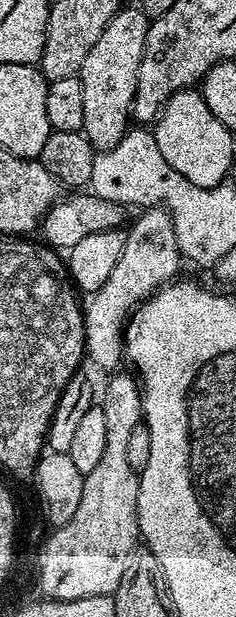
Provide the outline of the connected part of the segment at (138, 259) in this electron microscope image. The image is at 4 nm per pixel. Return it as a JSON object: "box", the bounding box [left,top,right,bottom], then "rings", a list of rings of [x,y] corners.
{"box":[83,208,181,368],"rings":[[[148,208],[126,229],[125,250],[117,258],[117,266],[109,274],[105,286],[90,293],[83,312],[85,352],[99,368],[115,368],[125,356],[125,325],[132,312],[143,301],[154,296],[160,288],[172,283],[180,275],[181,257],[173,218],[164,208]]]}

